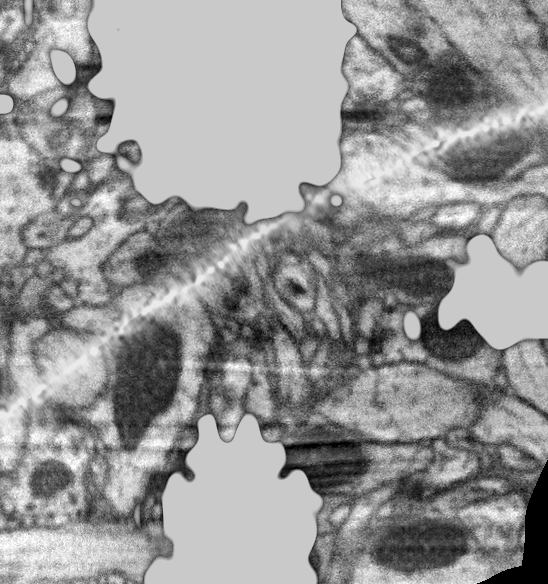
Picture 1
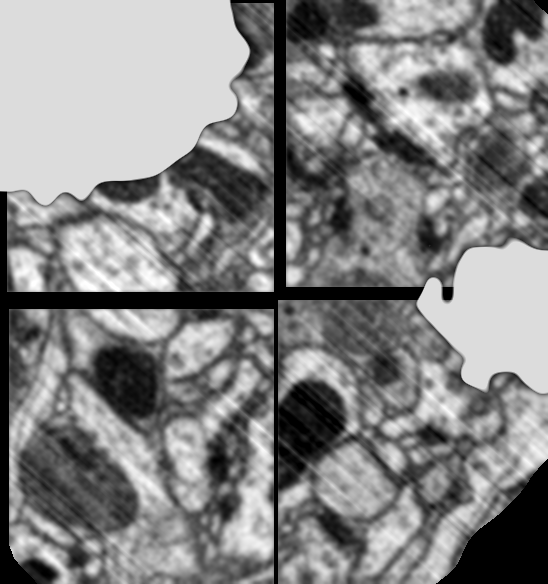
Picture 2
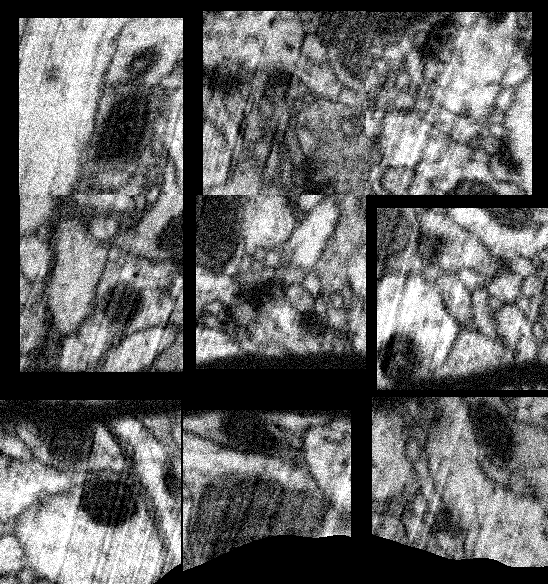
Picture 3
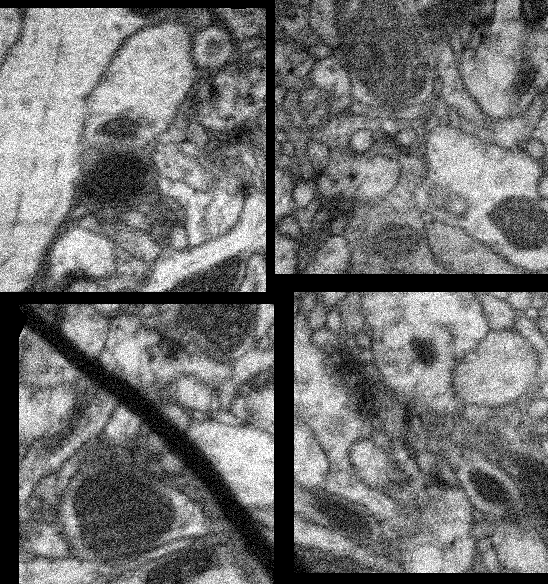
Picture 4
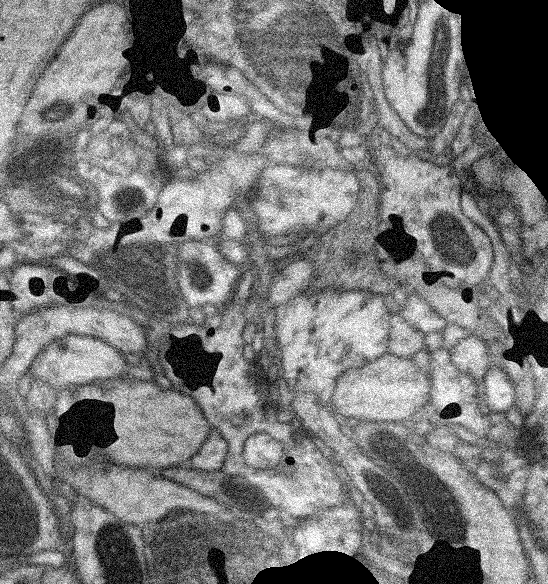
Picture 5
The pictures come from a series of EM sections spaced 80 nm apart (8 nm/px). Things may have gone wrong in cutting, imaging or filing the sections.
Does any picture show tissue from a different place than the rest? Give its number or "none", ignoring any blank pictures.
none

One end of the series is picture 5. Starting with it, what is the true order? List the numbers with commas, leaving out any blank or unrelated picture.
5, 4, 3, 2, 1

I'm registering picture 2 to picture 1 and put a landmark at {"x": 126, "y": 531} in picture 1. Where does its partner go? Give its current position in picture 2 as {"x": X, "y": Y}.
{"x": 216, "y": 556}

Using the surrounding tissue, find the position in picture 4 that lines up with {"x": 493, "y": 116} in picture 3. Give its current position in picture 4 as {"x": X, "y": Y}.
{"x": 535, "y": 117}

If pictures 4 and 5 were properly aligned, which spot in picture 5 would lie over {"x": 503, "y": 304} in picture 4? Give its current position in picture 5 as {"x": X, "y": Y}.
{"x": 407, "y": 322}

